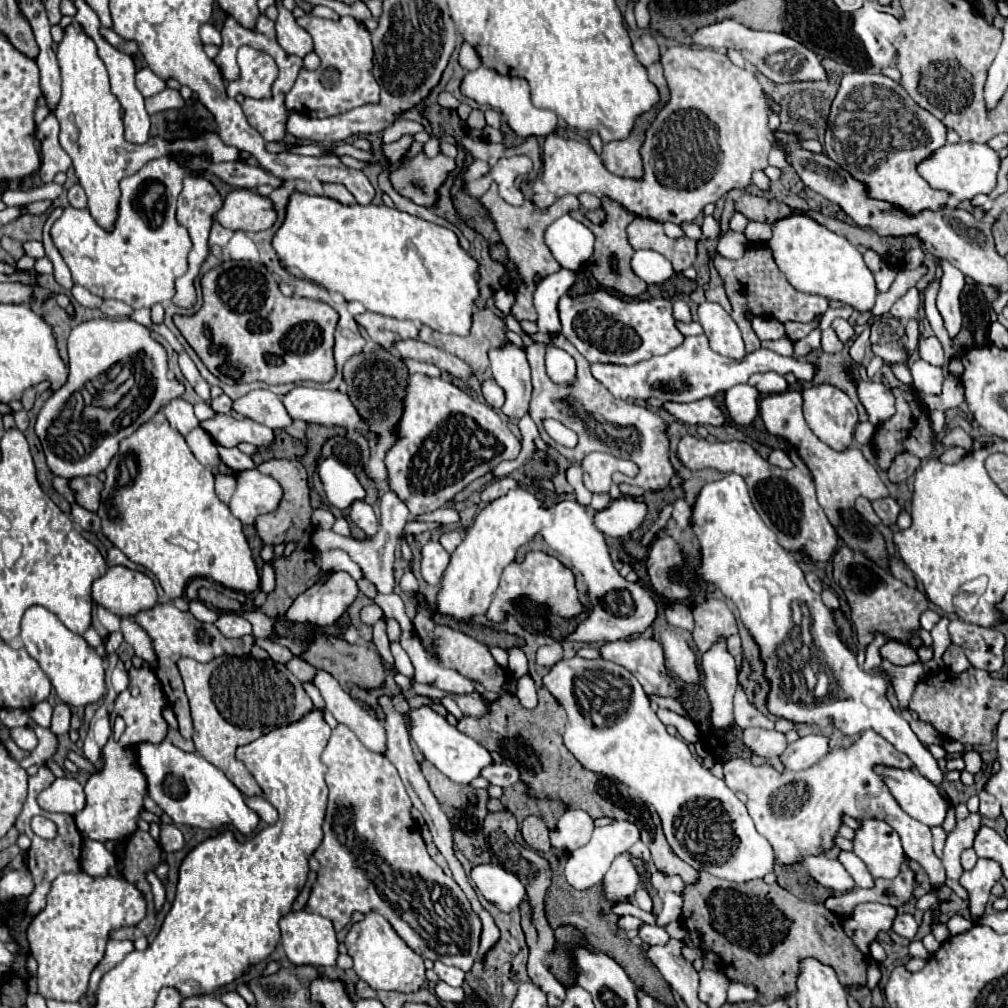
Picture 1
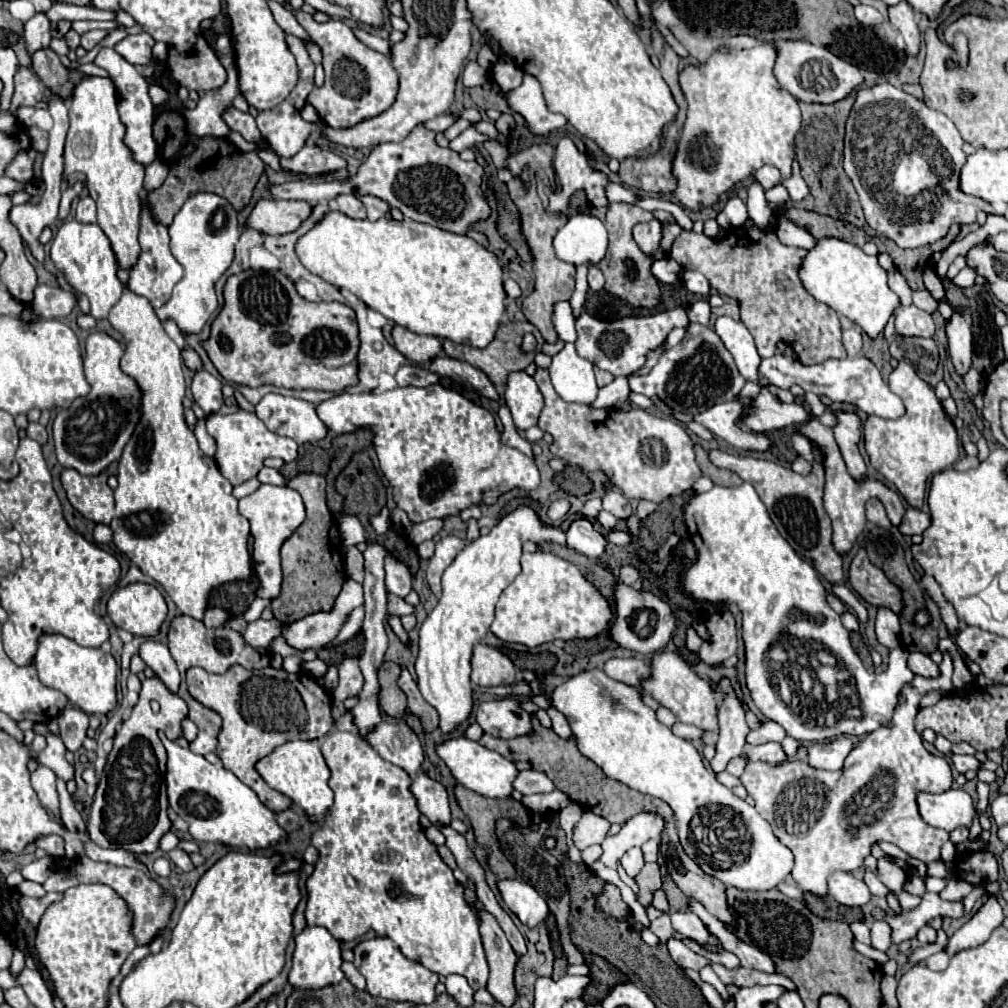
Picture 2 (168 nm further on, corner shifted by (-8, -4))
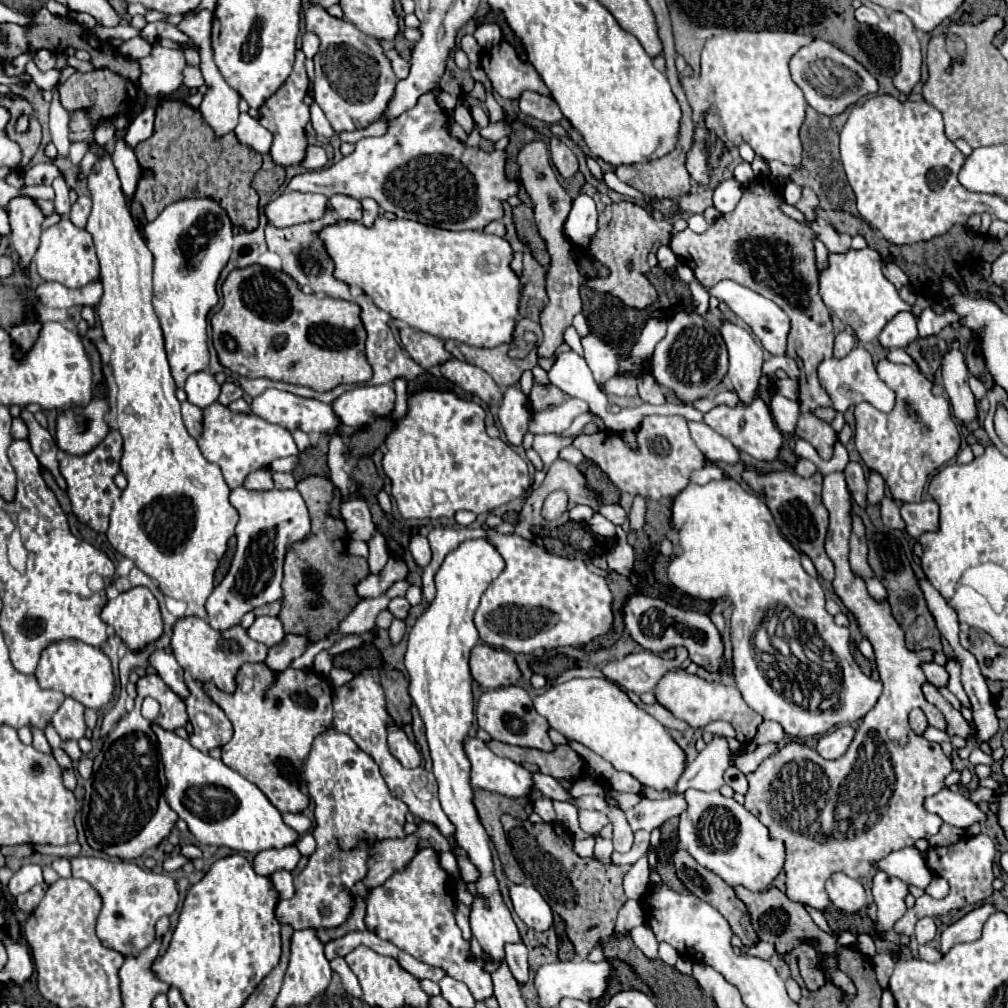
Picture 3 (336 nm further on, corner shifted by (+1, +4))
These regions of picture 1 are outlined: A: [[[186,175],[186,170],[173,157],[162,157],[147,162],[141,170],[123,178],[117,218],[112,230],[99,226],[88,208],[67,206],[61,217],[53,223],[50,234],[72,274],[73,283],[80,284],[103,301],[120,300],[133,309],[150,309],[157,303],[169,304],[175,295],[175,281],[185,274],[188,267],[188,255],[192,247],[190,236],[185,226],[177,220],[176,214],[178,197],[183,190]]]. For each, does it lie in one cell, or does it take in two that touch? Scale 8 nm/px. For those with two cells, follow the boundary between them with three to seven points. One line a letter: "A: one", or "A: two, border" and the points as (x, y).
A: one

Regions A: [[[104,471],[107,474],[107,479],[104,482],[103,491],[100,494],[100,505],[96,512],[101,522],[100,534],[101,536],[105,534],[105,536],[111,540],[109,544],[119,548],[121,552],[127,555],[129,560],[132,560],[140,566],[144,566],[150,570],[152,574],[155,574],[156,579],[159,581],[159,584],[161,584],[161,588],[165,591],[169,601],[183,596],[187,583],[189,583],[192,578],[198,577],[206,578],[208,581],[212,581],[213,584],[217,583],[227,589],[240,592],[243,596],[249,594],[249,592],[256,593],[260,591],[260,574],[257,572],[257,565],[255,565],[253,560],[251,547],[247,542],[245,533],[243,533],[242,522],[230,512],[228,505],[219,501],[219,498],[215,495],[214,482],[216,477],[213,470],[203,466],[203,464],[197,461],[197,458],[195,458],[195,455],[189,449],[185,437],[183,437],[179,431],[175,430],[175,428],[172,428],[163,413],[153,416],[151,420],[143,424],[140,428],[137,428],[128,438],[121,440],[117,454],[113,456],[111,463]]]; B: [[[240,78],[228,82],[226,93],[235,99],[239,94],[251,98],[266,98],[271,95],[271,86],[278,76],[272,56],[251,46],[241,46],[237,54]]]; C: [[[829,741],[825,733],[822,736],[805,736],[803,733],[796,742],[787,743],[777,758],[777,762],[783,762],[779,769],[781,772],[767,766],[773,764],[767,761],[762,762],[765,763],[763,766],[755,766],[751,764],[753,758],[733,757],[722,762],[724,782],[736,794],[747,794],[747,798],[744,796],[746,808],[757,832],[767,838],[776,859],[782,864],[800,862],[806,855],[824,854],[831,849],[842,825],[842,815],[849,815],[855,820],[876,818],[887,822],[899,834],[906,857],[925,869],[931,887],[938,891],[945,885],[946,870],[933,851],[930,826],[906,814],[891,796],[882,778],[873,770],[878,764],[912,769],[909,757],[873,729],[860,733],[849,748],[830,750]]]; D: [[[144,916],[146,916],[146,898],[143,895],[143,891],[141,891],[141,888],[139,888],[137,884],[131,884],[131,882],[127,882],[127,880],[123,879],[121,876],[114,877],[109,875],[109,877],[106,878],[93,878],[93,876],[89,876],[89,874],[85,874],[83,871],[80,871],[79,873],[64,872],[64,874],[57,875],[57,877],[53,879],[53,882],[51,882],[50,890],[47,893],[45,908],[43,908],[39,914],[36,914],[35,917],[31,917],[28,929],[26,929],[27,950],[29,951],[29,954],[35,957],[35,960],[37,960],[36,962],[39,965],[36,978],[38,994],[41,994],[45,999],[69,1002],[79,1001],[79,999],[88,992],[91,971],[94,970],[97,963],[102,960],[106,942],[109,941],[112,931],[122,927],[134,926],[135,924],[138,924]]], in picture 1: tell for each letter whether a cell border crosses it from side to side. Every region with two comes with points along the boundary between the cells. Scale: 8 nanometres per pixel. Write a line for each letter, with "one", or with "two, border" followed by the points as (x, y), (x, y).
A: one
B: one
C: two, border (830, 750), (820, 760), (805, 769), (781, 768)
D: one

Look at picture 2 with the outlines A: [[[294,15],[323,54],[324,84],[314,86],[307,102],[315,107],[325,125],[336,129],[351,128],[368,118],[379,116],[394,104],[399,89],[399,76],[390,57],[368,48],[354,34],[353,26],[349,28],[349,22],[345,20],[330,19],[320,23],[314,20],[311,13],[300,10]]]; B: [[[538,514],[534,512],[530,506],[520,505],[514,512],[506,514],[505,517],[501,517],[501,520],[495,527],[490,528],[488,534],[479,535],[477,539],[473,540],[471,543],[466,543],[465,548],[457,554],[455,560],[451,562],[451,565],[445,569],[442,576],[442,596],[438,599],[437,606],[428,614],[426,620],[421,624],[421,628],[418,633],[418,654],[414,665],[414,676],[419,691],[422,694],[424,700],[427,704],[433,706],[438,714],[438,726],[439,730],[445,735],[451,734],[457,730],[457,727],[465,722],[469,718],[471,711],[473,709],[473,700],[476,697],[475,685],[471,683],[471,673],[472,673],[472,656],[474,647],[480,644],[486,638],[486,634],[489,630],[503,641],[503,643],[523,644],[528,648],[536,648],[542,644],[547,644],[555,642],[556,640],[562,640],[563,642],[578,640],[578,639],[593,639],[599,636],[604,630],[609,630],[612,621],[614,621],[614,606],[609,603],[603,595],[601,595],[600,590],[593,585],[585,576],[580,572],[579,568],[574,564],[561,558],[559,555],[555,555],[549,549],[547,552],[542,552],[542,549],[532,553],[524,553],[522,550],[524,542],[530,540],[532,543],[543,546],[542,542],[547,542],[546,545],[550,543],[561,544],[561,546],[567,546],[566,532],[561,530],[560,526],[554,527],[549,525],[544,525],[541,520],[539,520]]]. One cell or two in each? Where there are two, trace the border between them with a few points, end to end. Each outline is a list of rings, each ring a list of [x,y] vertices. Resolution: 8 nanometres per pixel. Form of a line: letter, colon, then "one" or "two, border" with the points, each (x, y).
A: one
B: two, border (523, 552), (519, 558), (520, 572), (502, 590), (496, 601), (490, 629)

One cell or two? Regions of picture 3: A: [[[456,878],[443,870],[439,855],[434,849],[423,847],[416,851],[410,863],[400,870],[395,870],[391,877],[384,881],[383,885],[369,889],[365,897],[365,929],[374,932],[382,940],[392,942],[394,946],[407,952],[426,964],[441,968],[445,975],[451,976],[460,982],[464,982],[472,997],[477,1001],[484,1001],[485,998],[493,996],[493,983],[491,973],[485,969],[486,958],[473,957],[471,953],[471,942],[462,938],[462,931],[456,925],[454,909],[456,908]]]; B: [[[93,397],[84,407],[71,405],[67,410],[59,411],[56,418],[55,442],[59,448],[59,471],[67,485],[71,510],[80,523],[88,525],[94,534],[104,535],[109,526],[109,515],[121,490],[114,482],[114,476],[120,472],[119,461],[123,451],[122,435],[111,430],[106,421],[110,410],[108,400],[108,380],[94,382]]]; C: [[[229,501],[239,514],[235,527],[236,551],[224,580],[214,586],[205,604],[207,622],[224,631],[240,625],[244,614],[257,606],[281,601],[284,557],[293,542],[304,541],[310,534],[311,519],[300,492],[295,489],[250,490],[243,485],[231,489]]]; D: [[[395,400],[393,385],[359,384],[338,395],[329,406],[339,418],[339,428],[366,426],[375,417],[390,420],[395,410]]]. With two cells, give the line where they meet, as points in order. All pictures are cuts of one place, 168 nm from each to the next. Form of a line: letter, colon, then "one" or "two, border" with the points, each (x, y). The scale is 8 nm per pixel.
A: one
B: two, border (110, 428), (90, 451), (82, 455), (62, 454)
C: one
D: one

